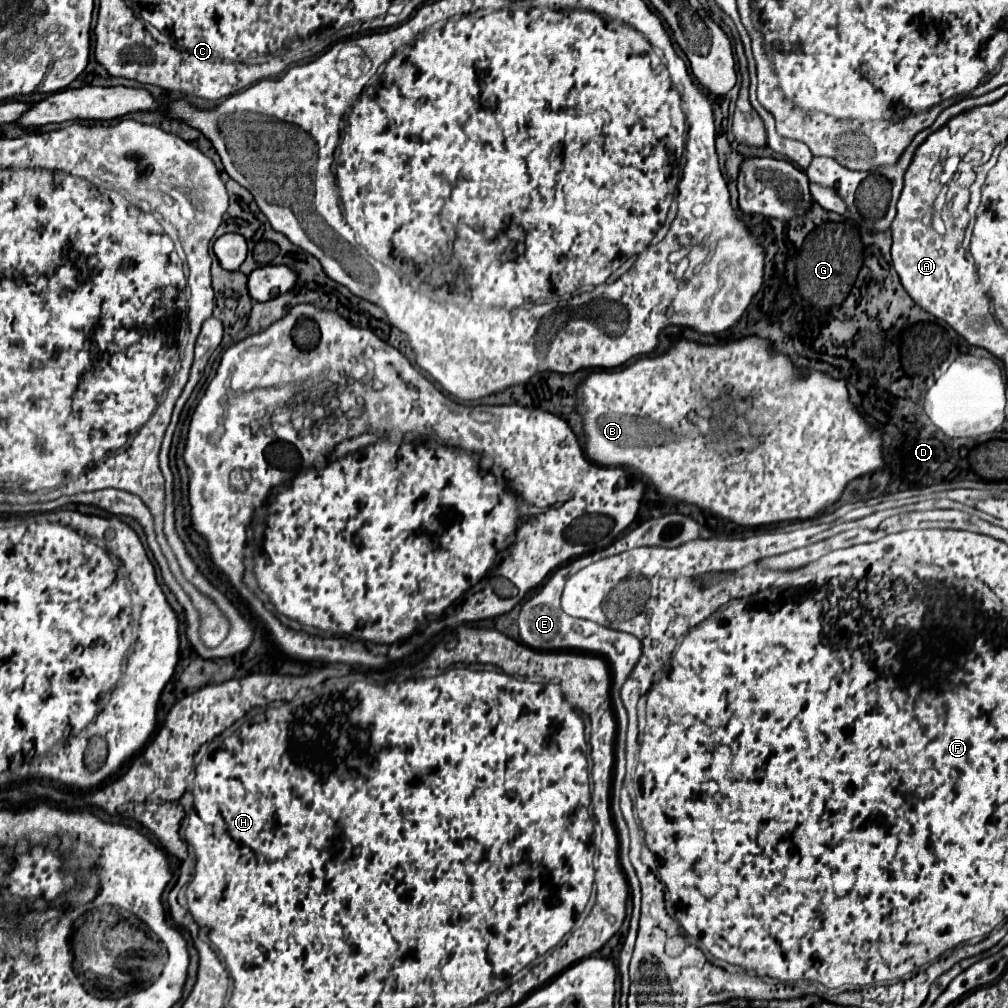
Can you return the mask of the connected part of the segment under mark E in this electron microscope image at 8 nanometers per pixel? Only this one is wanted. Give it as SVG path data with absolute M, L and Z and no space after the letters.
M570 566L558 568L546 580L544 586L540 586L528 600L522 602L522 608L518 614L520 638L526 646L530 646L534 650L582 650L582 652L592 652L592 654L606 658L610 662L610 668L612 668L610 696L612 696L612 704L616 710L618 732L622 732L622 728L628 728L628 714L626 714L626 708L620 700L620 688L622 688L624 680L628 678L628 672L632 672L634 666L638 664L642 644L640 644L640 640L636 640L636 636L632 636L628 632L618 632L618 630L600 626L596 622L570 618L568 614L564 614L560 608L560 594L562 594L562 588L564 588L568 574L570 574Z

